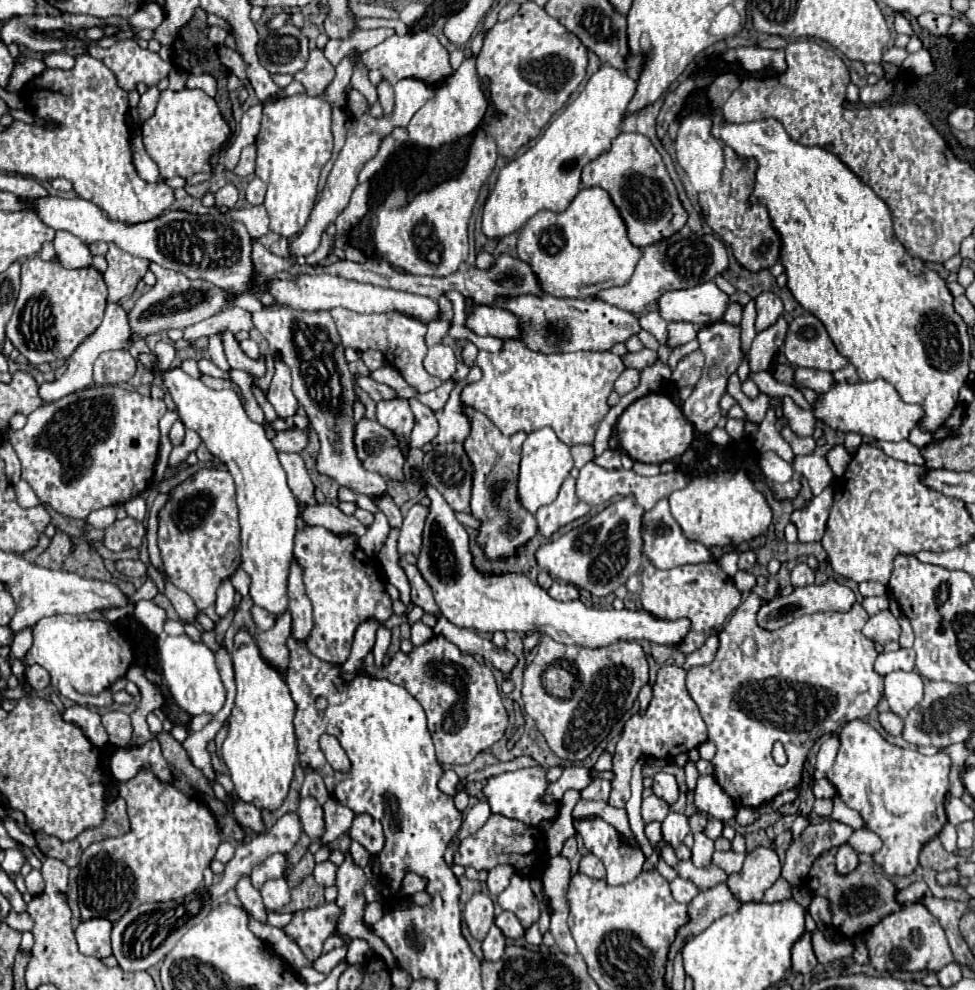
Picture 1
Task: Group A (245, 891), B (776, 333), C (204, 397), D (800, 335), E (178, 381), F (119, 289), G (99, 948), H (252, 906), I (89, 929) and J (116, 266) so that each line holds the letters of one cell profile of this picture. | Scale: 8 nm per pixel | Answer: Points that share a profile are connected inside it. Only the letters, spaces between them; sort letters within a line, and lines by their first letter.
A H
B
C E
D
F J
G I

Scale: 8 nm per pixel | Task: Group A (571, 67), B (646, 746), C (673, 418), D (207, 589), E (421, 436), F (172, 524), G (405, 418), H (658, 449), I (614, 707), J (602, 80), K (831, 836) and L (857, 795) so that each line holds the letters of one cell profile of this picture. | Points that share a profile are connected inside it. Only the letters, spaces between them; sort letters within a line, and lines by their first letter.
A
B
C H
D F
E
G
I
J
K
L

